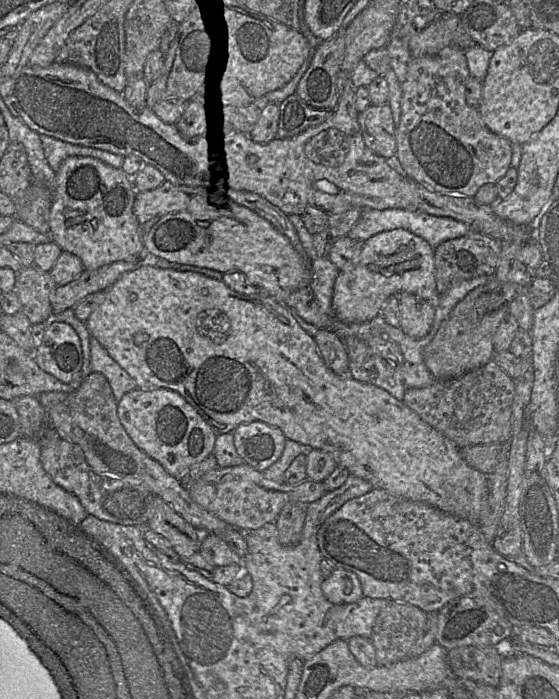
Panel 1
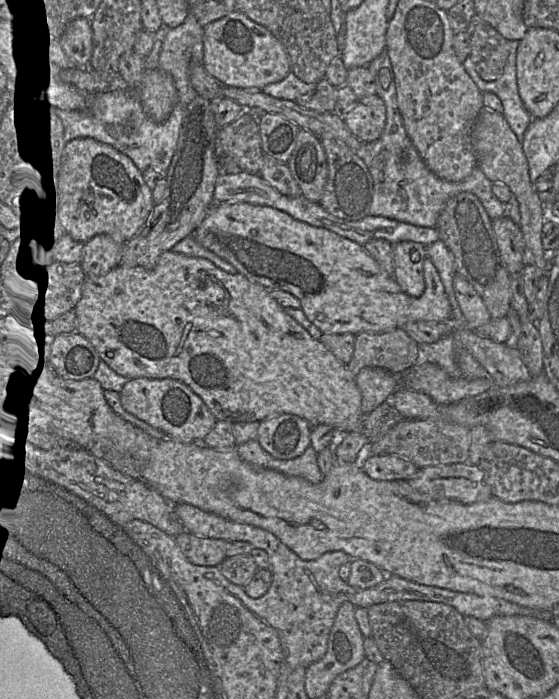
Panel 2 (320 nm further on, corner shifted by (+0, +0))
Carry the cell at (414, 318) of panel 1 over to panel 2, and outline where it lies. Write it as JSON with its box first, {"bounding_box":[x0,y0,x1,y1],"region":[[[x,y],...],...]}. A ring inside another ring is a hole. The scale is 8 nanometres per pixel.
{"bounding_box":[393,241,426,298],"region":[[[402,241],[393,245],[393,277],[407,295],[419,298],[425,290],[423,261],[426,247],[412,241]]]}

